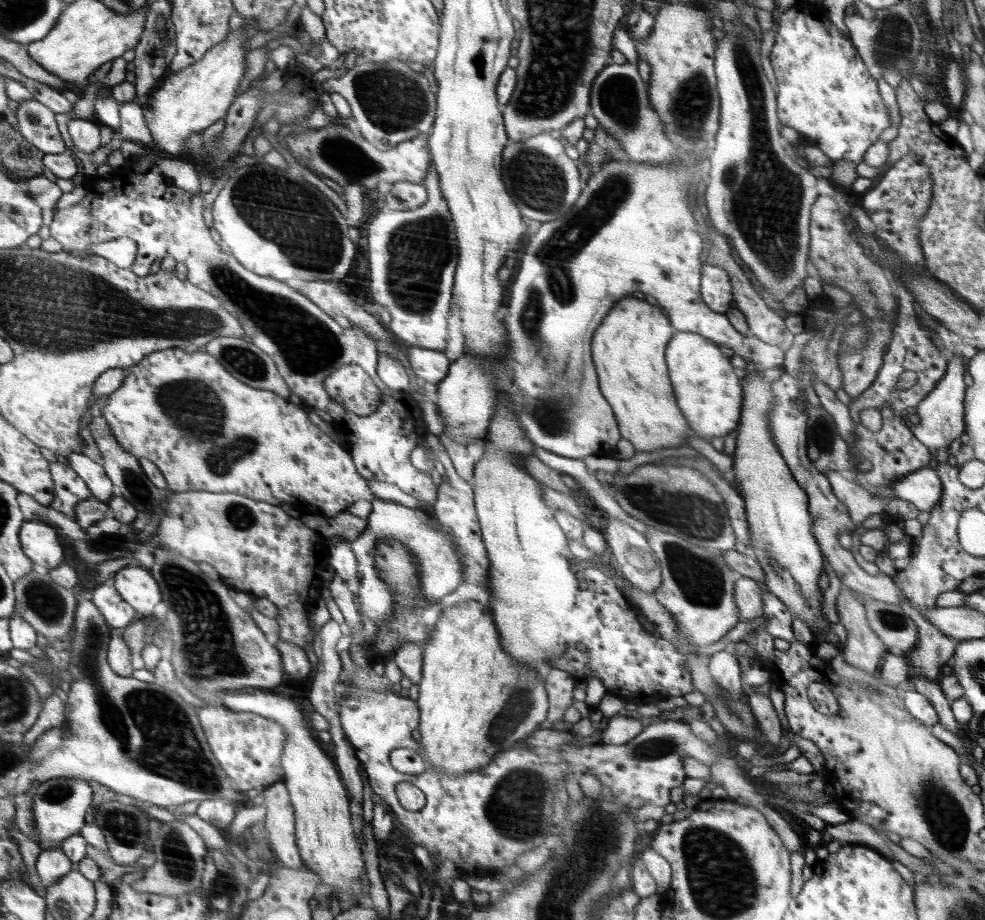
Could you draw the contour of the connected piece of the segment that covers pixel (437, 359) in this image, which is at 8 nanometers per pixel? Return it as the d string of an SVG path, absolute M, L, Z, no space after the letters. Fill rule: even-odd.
M405 346L404 349L416 376L435 385L445 380L451 359L444 351L414 346Z

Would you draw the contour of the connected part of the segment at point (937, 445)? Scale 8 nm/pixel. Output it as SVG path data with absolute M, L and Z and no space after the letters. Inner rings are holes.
M962 355L951 357L949 369L946 376L934 387L934 390L914 411L920 417L920 423L914 425L914 435L917 439L936 452L936 464L951 461L950 450L951 442L959 438L964 433L965 427L965 391L968 389L964 383L964 371L967 368L967 360Z

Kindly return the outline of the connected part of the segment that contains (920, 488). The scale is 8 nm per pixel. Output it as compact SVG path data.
M932 466L906 474L891 485L896 497L911 502L919 511L930 512L942 496L943 486Z

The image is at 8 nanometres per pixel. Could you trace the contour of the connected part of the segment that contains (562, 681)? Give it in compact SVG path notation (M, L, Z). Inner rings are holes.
M549 668L546 673L545 684L549 695L549 717L548 722L561 720L568 706L572 704L572 690L575 681L570 677L569 672Z

